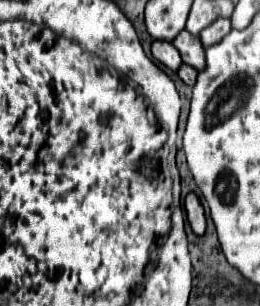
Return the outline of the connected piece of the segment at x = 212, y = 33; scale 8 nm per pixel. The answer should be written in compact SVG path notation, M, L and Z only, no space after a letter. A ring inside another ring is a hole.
M220 17L220 19L216 19L212 25L208 25L208 27L200 33L200 41L202 41L204 47L210 47L210 45L222 41L222 37L224 37L230 29L232 29L232 27L230 27L230 19Z

